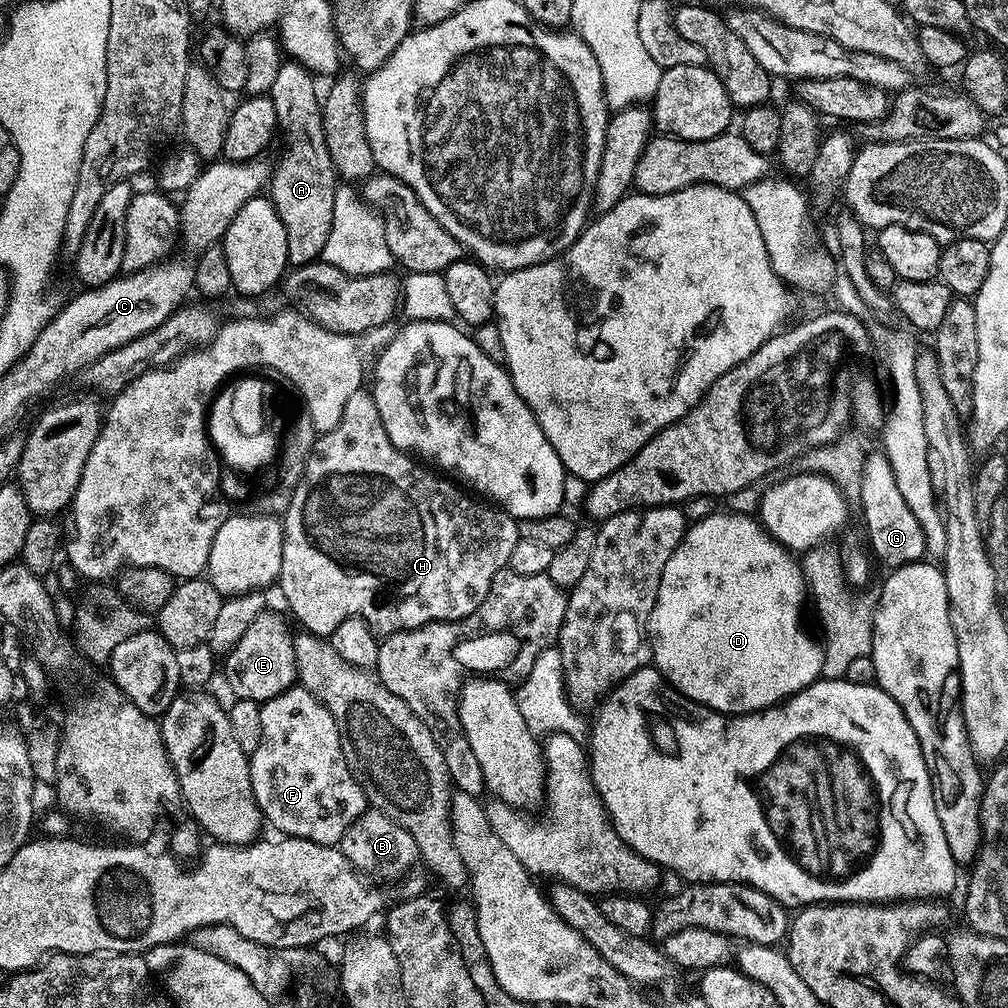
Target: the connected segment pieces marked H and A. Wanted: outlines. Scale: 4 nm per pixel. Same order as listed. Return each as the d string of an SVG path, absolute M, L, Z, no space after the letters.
M361 386L354 390L353 396L347 400L342 409L342 418L334 430L317 435L312 453L304 461L304 473L292 495L288 511L282 517L284 526L284 541L282 542L282 570L278 581L278 589L284 595L290 611L296 615L296 620L303 631L314 636L331 637L332 631L351 616L361 616L377 637L392 636L396 632L405 632L411 628L421 628L424 624L438 624L440 621L460 620L466 618L488 597L490 582L494 574L505 571L510 562L510 553L520 540L520 526L516 517L493 506L473 498L467 491L459 492L451 479L429 470L423 463L417 462L409 453L401 452L390 442L386 434L386 426L382 426L382 418L378 414L378 402L374 402L371 391Z
M295 62L281 63L271 90L276 127L284 135L280 161L270 172L270 199L286 230L286 254L289 265L299 266L319 261L330 237L334 219L334 198L338 187L336 167L330 162L322 130L321 93L316 93L313 73Z

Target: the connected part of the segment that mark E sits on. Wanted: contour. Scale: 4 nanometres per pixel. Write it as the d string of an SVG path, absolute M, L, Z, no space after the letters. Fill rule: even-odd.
M265 610L242 634L222 664L222 676L228 679L228 688L238 700L263 702L282 694L297 683L294 632L276 612Z

